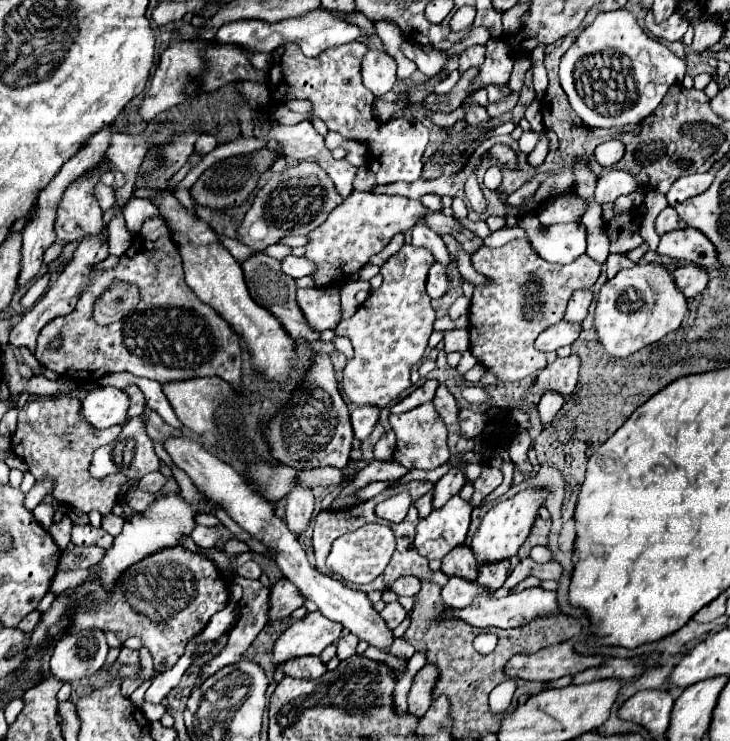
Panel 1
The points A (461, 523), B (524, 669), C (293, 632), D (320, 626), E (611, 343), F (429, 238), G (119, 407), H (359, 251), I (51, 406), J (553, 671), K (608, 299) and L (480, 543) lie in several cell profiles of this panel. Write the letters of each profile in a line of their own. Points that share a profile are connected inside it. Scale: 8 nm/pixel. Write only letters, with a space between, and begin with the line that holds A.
A
B J
C D
E K
F
G
H
I
L

